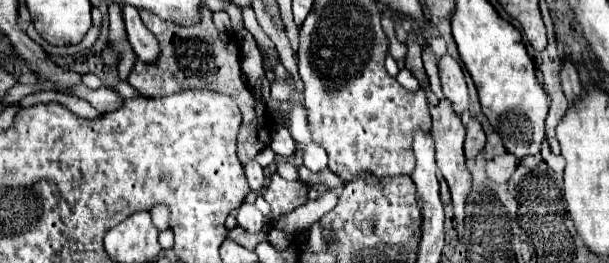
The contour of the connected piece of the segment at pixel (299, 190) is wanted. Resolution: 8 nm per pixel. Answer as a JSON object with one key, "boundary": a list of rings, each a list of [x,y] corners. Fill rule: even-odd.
{"boundary":[[[279,174],[271,176],[271,182],[263,194],[263,198],[269,202],[271,206],[271,214],[265,218],[267,228],[273,228],[273,222],[285,214],[289,214],[291,210],[295,210],[297,206],[307,202],[307,192],[309,186],[303,184],[301,180],[295,182],[287,182],[283,180]]]}

